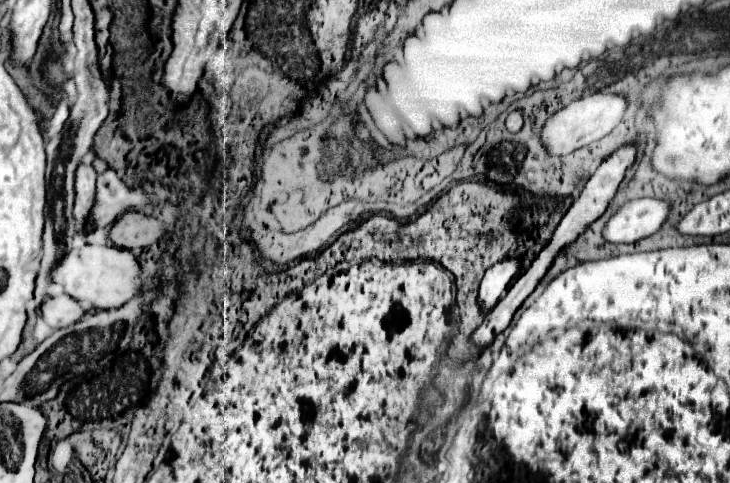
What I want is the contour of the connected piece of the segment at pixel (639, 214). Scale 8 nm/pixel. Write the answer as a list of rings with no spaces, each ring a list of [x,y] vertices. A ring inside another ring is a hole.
[[[640,198],[622,204],[606,222],[602,236],[612,244],[636,242],[662,228],[670,212],[666,200]]]

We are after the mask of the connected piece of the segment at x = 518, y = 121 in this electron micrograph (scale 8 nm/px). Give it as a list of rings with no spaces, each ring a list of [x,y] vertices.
[[[512,110],[512,112],[508,114],[508,118],[506,118],[506,130],[510,130],[510,132],[514,134],[516,130],[522,128],[522,122],[524,122],[522,112],[520,112],[520,110]]]

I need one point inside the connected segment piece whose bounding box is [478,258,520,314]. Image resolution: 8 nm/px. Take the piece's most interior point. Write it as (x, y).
(496, 280)

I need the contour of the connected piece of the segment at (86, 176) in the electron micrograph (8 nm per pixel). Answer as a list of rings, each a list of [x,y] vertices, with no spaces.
[[[84,160],[78,164],[76,180],[74,180],[74,218],[78,222],[84,222],[84,218],[92,208],[94,188],[96,188],[96,172],[92,164]]]

